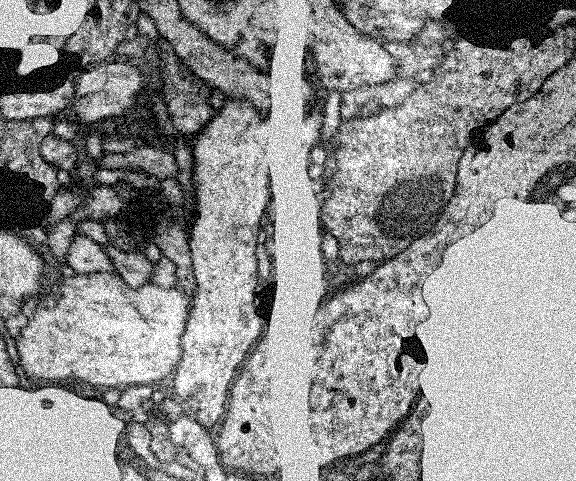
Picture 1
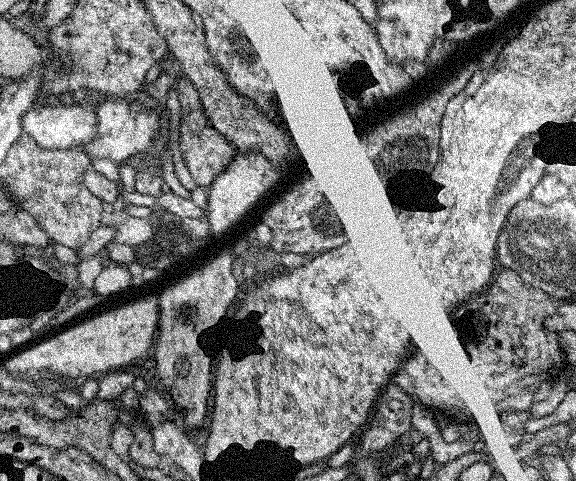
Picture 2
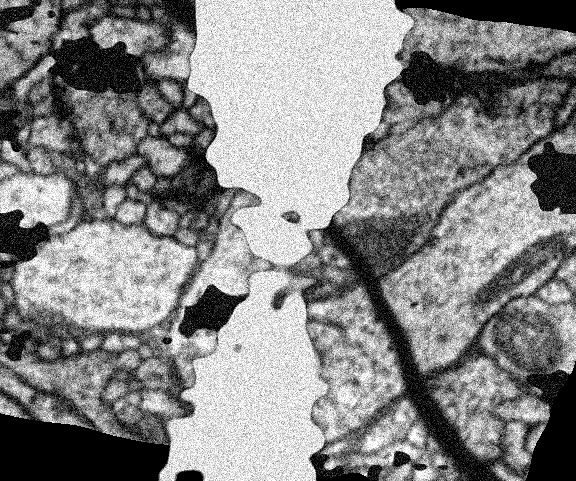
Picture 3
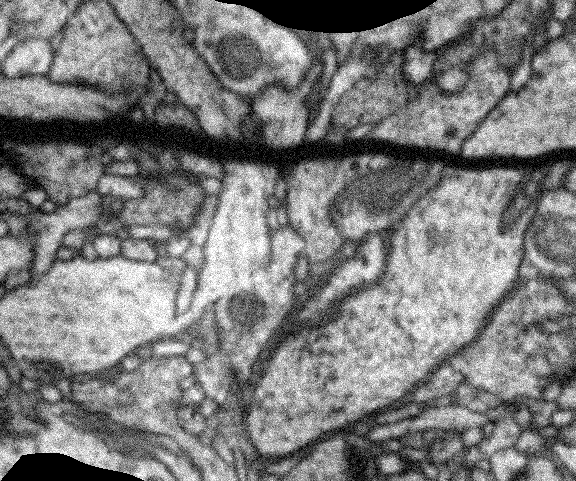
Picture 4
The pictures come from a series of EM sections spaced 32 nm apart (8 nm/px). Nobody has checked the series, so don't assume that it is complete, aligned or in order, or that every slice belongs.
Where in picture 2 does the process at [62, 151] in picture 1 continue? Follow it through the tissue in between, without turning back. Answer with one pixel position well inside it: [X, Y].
[105, 190]

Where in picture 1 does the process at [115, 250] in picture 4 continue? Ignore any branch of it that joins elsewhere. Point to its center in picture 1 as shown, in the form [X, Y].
[89, 255]

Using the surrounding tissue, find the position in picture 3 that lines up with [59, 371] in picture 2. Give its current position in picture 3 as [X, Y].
[70, 316]

